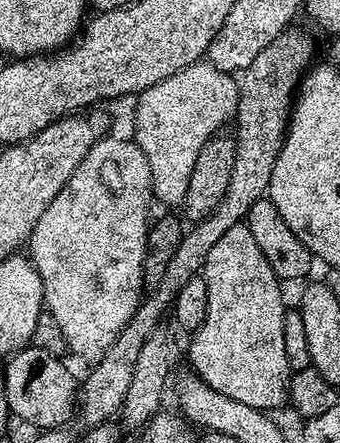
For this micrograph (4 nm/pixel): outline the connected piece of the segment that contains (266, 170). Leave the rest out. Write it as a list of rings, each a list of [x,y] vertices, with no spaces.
[[[291,27],[276,39],[272,39],[272,43],[268,43],[268,47],[264,47],[264,51],[260,51],[260,55],[256,55],[256,59],[252,59],[252,63],[248,63],[248,67],[241,70],[238,81],[238,110],[236,114],[238,133],[236,132],[234,143],[236,163],[232,163],[232,180],[228,182],[228,191],[224,191],[224,199],[220,199],[220,207],[216,207],[216,211],[212,211],[212,215],[208,215],[202,221],[193,222],[183,232],[180,247],[176,247],[176,252],[172,254],[172,260],[169,261],[167,269],[164,270],[164,276],[160,279],[160,283],[152,287],[145,299],[138,305],[132,319],[128,319],[128,323],[124,323],[124,331],[120,331],[120,335],[116,335],[112,347],[103,351],[102,356],[95,364],[98,366],[83,381],[81,378],[80,417],[82,413],[83,426],[104,425],[113,422],[121,414],[124,395],[127,394],[128,387],[131,386],[132,375],[135,374],[136,359],[139,358],[144,341],[152,335],[154,330],[159,328],[158,320],[165,313],[167,316],[171,312],[180,287],[184,287],[184,283],[188,283],[188,279],[201,274],[202,264],[208,259],[208,251],[212,251],[212,247],[216,247],[216,242],[223,237],[224,231],[229,231],[231,227],[243,224],[252,203],[256,203],[261,197],[269,194],[272,183],[272,167],[276,167],[276,159],[286,141],[286,131],[290,128],[290,118],[296,94],[299,92],[302,78],[306,76],[315,61],[313,39],[308,34],[301,33],[298,27]]]

